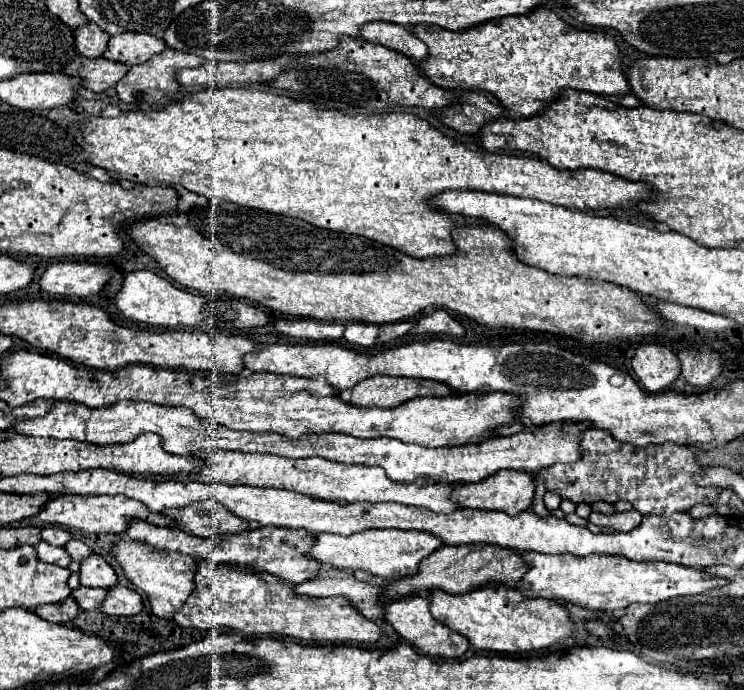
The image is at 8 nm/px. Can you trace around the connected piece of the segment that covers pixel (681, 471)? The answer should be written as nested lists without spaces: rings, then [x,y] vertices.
[[[590,428],[582,438],[582,460],[576,464],[554,464],[540,470],[536,478],[546,482],[546,488],[558,492],[562,498],[568,498],[576,504],[586,502],[630,502],[640,514],[670,516],[674,512],[688,512],[692,506],[706,502],[712,504],[720,490],[700,488],[694,484],[694,474],[700,472],[700,464],[694,460],[694,450],[690,446],[680,446],[666,442],[660,446],[636,448],[630,444],[620,444],[610,438],[606,430]]]

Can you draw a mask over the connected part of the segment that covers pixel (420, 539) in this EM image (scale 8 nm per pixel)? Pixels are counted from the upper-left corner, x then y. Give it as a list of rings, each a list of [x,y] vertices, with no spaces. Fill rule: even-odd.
[[[364,530],[352,536],[338,534],[318,534],[312,546],[310,556],[318,562],[332,564],[334,568],[352,568],[366,570],[378,574],[382,578],[406,578],[406,574],[414,574],[418,570],[418,562],[432,554],[436,548],[444,546],[444,542],[430,532],[404,532],[404,530]]]

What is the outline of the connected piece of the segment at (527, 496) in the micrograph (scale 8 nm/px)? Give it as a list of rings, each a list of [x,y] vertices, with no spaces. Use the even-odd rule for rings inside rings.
[[[502,470],[478,484],[464,484],[454,490],[454,502],[462,508],[482,508],[516,516],[530,510],[534,500],[534,478],[528,472]]]

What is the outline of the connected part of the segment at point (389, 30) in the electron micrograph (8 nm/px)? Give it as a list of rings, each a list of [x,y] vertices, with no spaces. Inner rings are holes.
[[[366,22],[366,26],[362,26],[362,30],[360,30],[360,38],[368,40],[372,44],[380,44],[390,50],[396,50],[412,60],[424,60],[428,56],[426,44],[422,40],[418,40],[416,36],[412,36],[408,32],[408,28],[398,26],[398,24]]]

